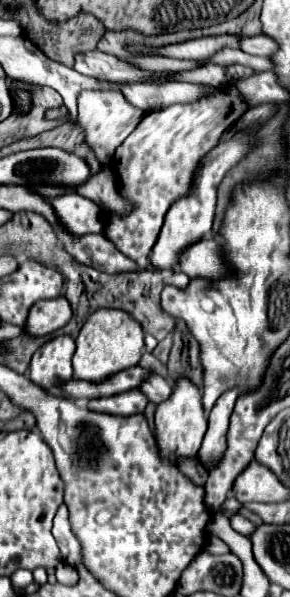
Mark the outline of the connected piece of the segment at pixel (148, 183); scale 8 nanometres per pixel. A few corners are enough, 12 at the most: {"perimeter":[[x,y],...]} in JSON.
{"perimeter":[[229,84],[145,114],[77,188],[127,258],[149,258],[203,156],[247,112]]}

